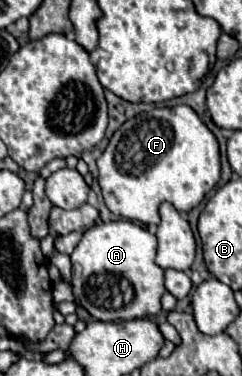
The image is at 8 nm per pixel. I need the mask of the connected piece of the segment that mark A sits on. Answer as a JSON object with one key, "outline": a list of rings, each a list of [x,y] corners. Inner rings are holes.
{"outline":[[[132,221],[100,223],[84,231],[72,257],[72,287],[80,305],[98,321],[154,317],[166,293],[164,269],[154,263],[156,235]]]}

